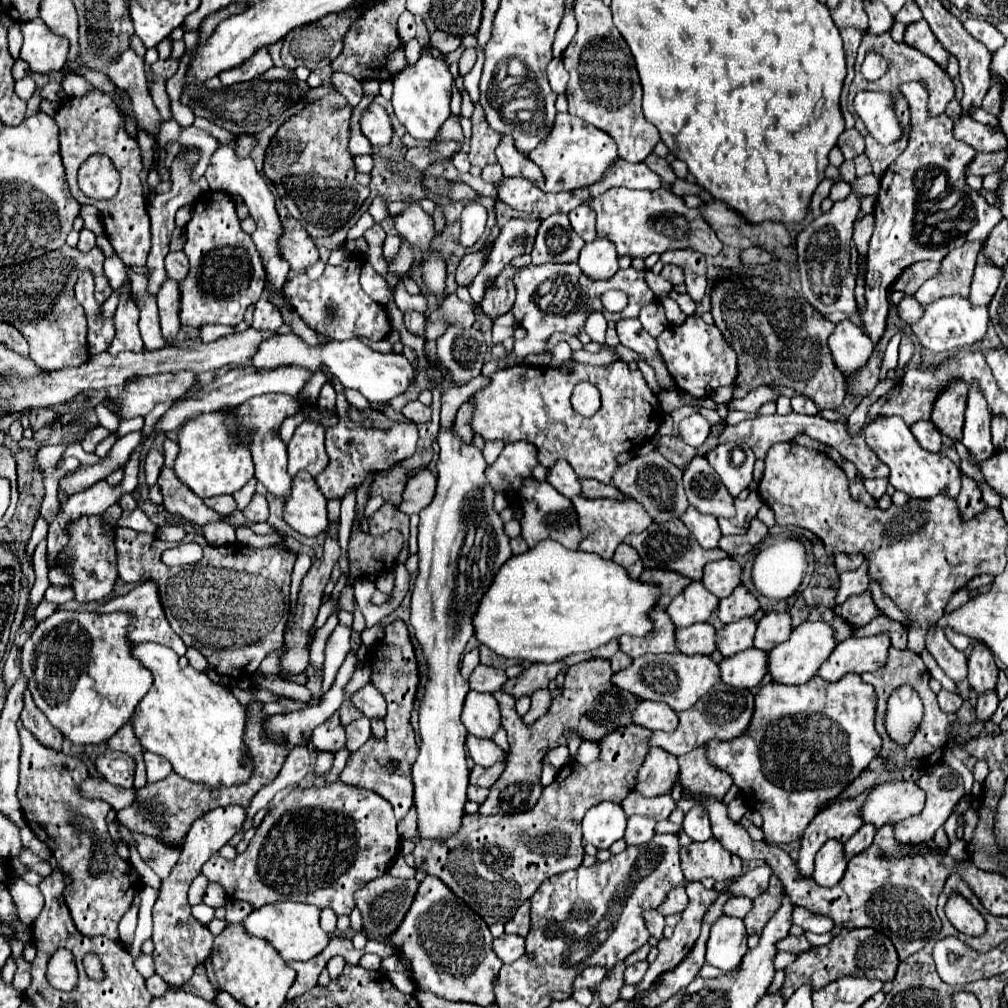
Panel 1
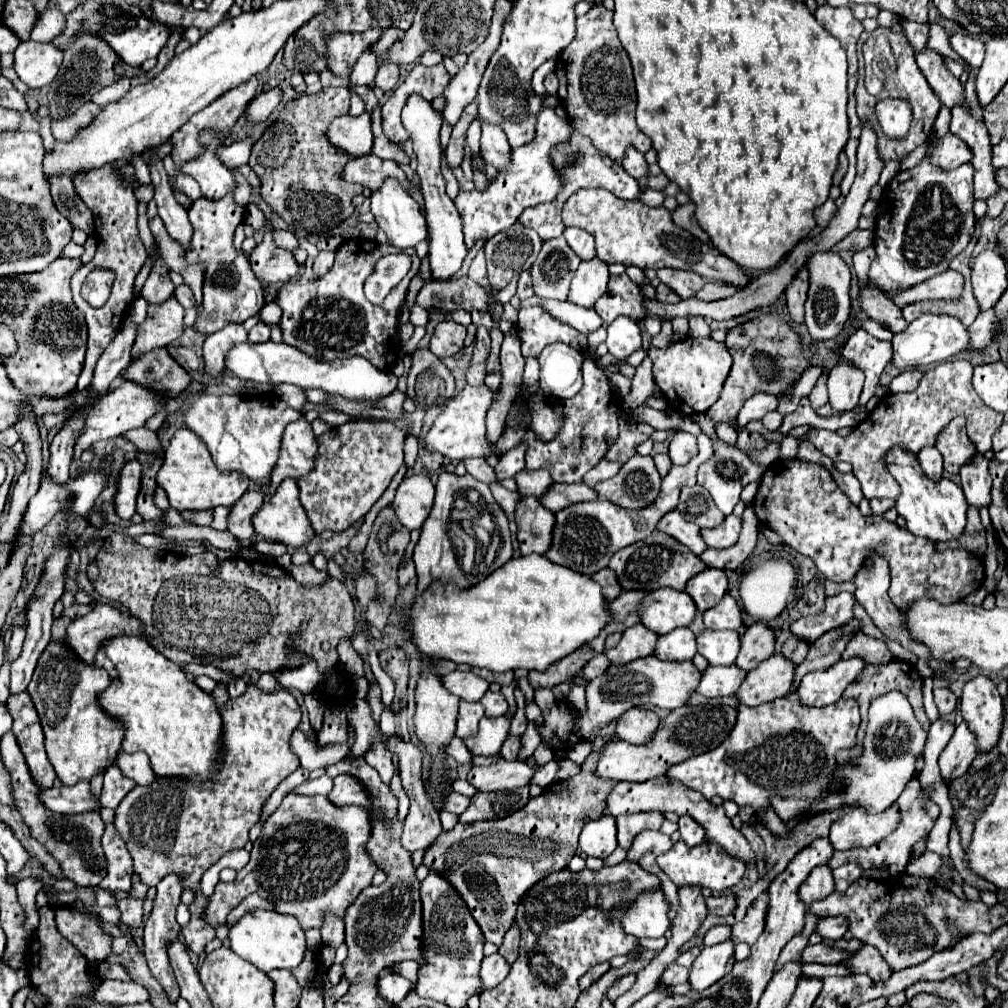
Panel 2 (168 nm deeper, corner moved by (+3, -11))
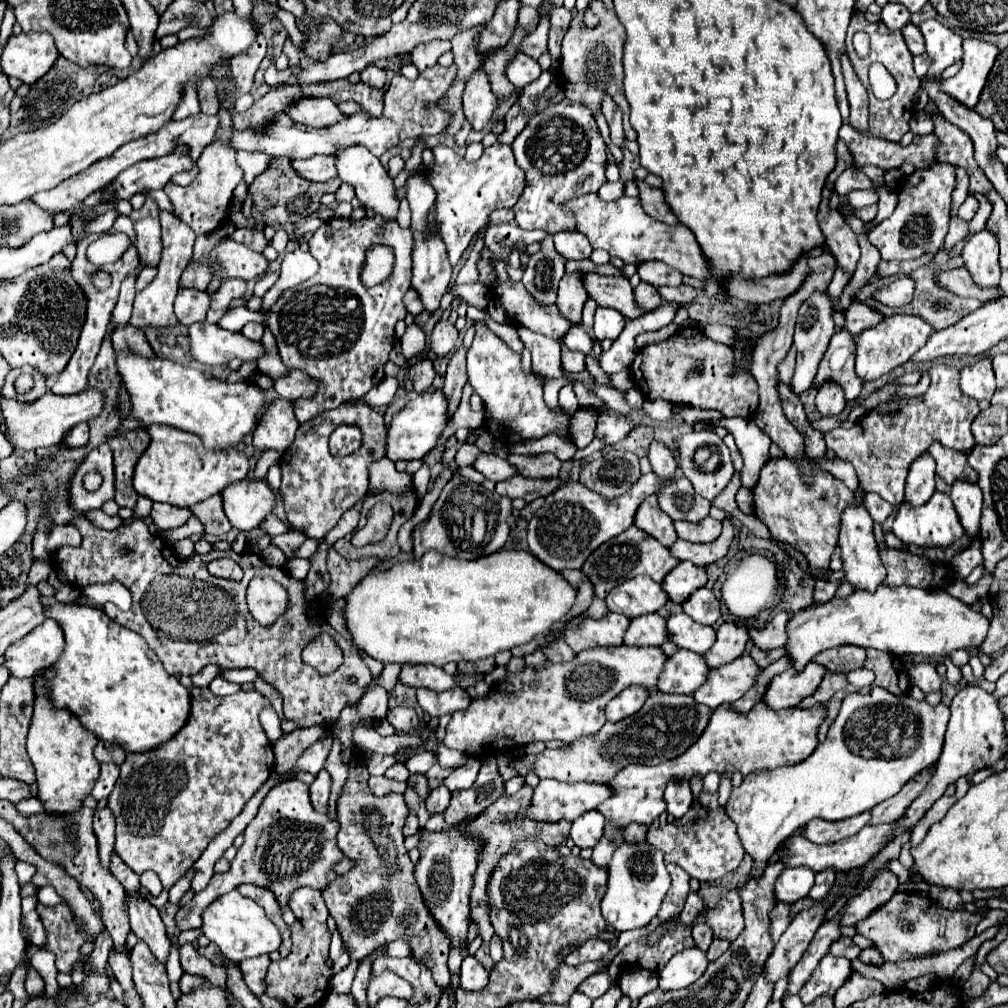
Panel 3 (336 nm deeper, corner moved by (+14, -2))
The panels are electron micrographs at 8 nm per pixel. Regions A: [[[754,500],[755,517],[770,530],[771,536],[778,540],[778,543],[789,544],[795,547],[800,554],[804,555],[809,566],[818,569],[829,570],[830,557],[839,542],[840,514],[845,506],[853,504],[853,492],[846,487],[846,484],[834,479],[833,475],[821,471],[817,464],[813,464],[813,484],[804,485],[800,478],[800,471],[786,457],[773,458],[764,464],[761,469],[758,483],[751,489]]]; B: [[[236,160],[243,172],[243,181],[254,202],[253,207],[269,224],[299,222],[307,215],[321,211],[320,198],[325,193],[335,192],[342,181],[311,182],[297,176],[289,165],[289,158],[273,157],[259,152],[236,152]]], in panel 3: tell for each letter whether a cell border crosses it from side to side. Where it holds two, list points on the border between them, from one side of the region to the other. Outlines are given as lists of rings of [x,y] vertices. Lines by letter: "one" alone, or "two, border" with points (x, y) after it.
A: one
B: two, border (274, 157), (267, 168), (249, 185), (249, 188)

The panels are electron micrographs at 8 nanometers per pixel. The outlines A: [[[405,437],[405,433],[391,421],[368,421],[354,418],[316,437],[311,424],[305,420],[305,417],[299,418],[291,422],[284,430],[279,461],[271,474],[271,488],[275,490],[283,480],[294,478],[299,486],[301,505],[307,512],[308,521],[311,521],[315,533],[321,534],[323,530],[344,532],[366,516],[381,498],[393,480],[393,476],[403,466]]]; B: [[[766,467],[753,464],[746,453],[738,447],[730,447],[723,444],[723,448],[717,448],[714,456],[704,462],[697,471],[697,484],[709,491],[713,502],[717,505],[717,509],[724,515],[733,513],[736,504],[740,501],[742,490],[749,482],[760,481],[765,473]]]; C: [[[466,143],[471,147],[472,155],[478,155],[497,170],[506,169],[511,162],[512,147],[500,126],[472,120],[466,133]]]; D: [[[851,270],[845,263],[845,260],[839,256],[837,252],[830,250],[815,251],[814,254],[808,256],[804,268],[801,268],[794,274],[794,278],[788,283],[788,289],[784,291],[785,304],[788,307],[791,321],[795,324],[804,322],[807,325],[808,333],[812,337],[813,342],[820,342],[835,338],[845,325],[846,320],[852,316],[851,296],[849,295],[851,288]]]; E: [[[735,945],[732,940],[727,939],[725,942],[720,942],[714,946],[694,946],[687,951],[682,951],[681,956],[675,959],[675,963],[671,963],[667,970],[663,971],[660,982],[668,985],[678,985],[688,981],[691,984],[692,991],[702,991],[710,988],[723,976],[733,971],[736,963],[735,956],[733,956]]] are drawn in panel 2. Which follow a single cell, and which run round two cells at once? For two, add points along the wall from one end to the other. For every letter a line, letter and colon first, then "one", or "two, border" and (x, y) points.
A: two, border (317, 437), (317, 453), (314, 465), (305, 476), (299, 477), (297, 480)
B: one
C: two, border (482, 122), (480, 138), (479, 153)
D: two, border (804, 268), (807, 270), (807, 291), (803, 304), (804, 321)
E: two, border (701, 947), (690, 966), (688, 981)

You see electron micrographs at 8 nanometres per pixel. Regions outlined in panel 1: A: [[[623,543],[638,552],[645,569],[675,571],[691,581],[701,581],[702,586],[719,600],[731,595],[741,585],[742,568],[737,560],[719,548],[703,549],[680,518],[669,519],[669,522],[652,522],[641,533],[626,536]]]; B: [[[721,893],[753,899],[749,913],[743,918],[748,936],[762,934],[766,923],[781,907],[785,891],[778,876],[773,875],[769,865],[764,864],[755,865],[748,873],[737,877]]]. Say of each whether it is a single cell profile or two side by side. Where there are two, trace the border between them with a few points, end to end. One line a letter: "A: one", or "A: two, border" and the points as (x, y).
A: two, border (727, 556), (709, 561), (702, 568), (701, 580)
B: two, border (772, 874), (765, 889), (753, 899)

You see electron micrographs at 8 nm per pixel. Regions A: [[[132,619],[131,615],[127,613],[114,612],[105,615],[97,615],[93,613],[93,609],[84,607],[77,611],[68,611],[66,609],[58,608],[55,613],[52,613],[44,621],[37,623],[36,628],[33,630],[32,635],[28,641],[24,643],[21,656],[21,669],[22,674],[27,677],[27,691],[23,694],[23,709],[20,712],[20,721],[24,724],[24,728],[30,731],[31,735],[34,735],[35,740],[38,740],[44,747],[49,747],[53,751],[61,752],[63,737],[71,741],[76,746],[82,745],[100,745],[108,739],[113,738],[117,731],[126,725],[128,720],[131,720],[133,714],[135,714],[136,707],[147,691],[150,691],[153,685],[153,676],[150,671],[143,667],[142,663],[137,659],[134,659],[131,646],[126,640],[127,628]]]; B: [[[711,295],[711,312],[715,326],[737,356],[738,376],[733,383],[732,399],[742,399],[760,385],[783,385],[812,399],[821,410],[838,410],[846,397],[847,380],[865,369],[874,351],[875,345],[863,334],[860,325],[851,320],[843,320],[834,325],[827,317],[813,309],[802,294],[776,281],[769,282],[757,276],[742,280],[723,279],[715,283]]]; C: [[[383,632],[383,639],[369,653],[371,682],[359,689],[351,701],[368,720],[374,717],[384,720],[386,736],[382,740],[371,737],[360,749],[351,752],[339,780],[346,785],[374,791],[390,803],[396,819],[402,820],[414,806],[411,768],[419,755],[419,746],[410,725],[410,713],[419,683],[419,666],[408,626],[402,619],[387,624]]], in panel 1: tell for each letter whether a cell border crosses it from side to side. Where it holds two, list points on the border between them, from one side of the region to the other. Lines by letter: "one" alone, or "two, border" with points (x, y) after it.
A: two, border (27, 690), (34, 704), (63, 736)
B: two, border (835, 325), (827, 339), (827, 347), (833, 363), (846, 380)
C: two, border (370, 683), (379, 690), (385, 701), (386, 712), (383, 719)

